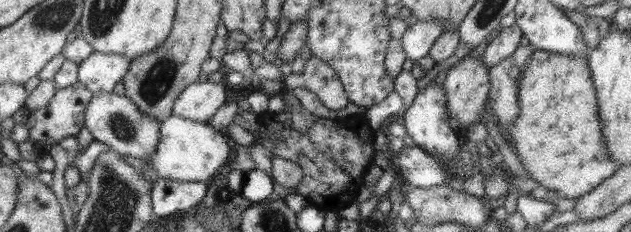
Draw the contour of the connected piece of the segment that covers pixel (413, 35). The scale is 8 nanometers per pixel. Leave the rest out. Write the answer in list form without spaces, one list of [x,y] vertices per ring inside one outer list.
[[[436,20],[416,21],[416,24],[408,26],[400,39],[407,59],[417,61],[429,56],[431,47],[442,34],[442,29],[444,26]]]

